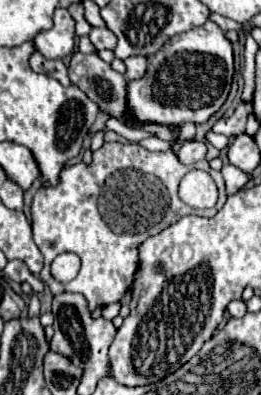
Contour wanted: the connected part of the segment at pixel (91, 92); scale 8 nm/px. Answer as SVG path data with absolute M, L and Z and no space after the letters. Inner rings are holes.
M74 52L72 54L72 60L70 60L70 66L68 66L68 78L90 98L94 100L102 110L106 110L110 116L134 126L134 128L140 128L140 130L146 130L146 132L154 132L158 138L162 140L170 140L170 138L176 138L178 130L176 132L170 132L166 126L160 126L160 124L138 124L134 120L128 118L128 112L126 112L126 78L118 72L114 72L110 68L110 64L106 64L96 52L92 54L82 54L82 52Z

